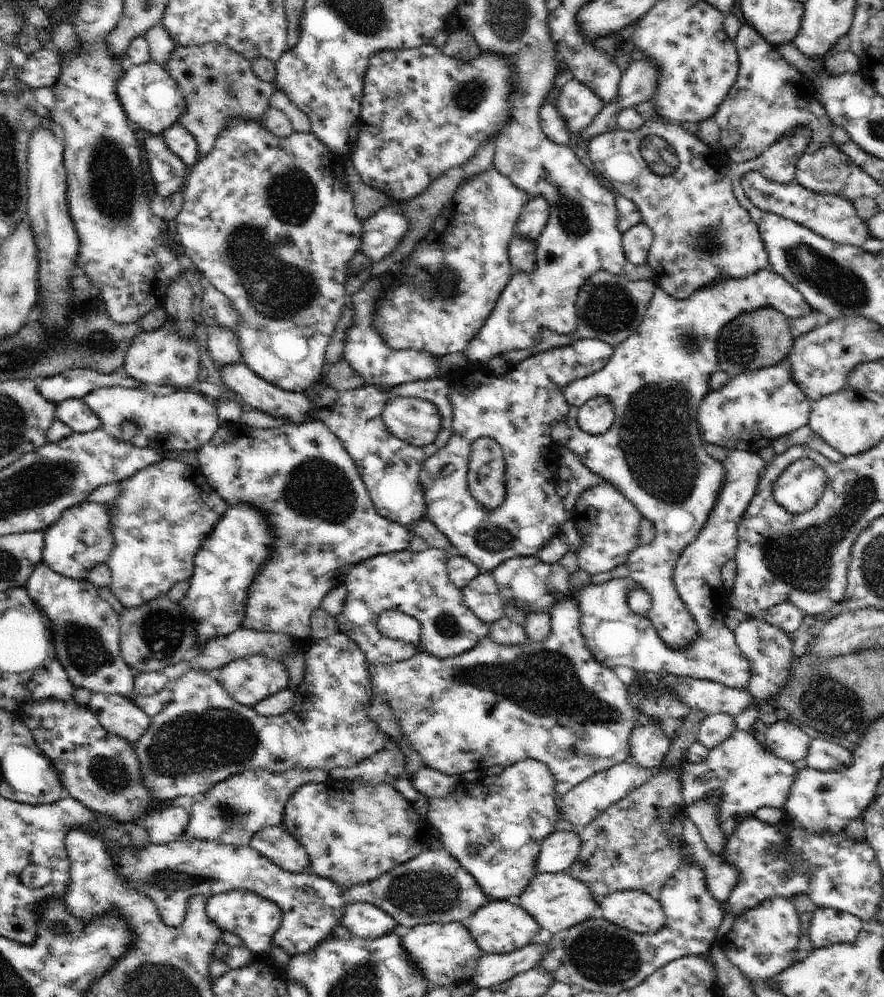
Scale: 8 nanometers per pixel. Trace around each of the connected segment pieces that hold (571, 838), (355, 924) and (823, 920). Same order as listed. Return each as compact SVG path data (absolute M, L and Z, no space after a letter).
M578 830L554 831L542 843L536 863L537 874L566 872L577 861L581 848Z
M354 902L345 904L341 916L342 926L353 936L375 939L392 932L398 925L396 920L381 908L370 903Z
M817 907L810 923L810 942L815 949L826 948L836 943L850 943L862 930L865 922L850 913Z

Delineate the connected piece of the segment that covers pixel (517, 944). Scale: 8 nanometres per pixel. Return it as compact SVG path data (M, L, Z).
M490 901L463 921L484 954L506 954L528 946L541 926L520 905L506 901Z

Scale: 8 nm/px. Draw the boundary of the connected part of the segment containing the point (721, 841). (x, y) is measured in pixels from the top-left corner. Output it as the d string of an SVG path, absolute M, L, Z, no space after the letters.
M715 791L710 797L696 801L686 807L687 817L696 825L706 846L714 855L722 856L727 836L721 829L719 820L719 802L721 793Z

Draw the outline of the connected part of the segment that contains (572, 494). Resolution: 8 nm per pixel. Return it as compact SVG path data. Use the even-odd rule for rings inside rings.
M567 444L559 446L559 455L562 468L558 469L558 478L560 481L568 480L568 496L561 499L566 510L571 511L582 491L604 485L605 479L590 472L576 454L567 447Z

